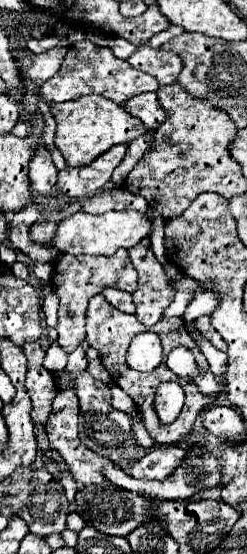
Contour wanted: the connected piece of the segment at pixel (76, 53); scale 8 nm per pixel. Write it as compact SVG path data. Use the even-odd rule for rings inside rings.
M83 40L69 48L61 64L61 70L41 86L39 98L45 102L65 102L65 100L79 100L81 96L87 96L87 94L101 94L117 102L119 106L125 106L125 102L135 94L153 92L157 88L159 84L153 76L131 68L125 60L115 58L109 48L99 48L93 42Z

